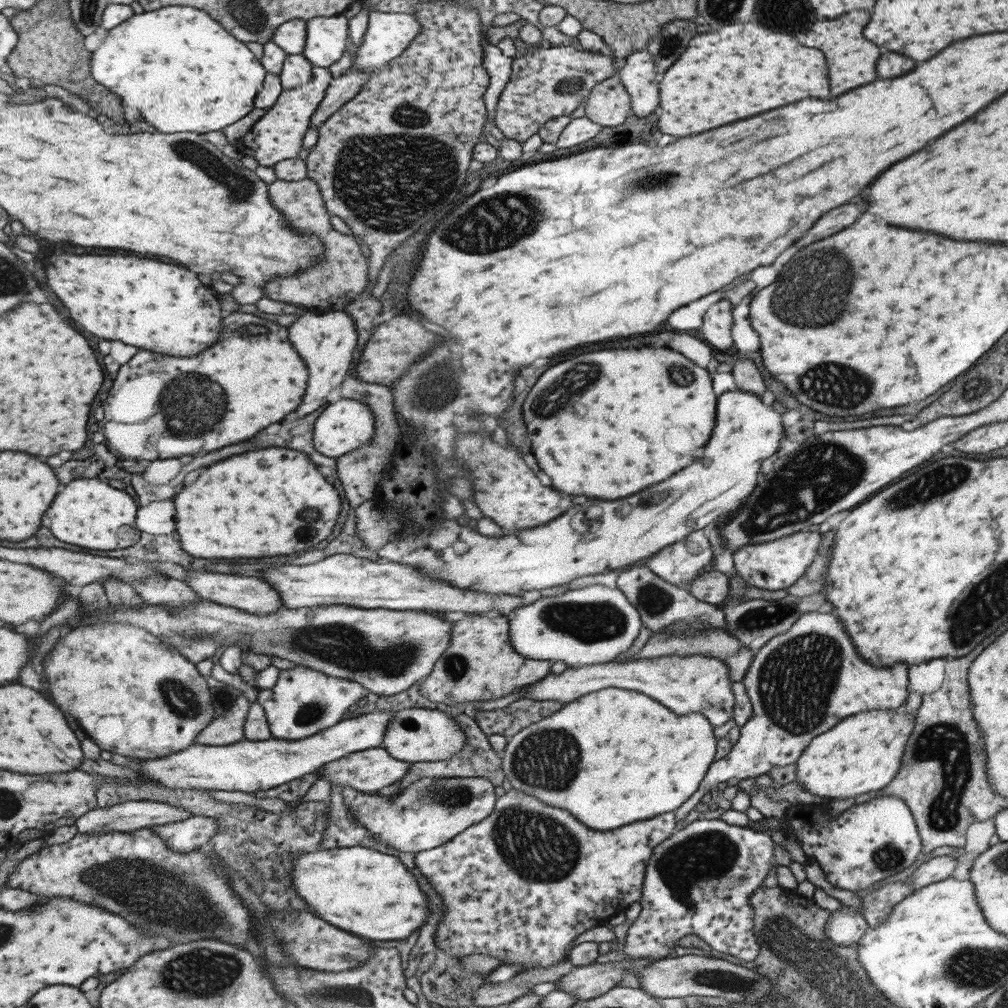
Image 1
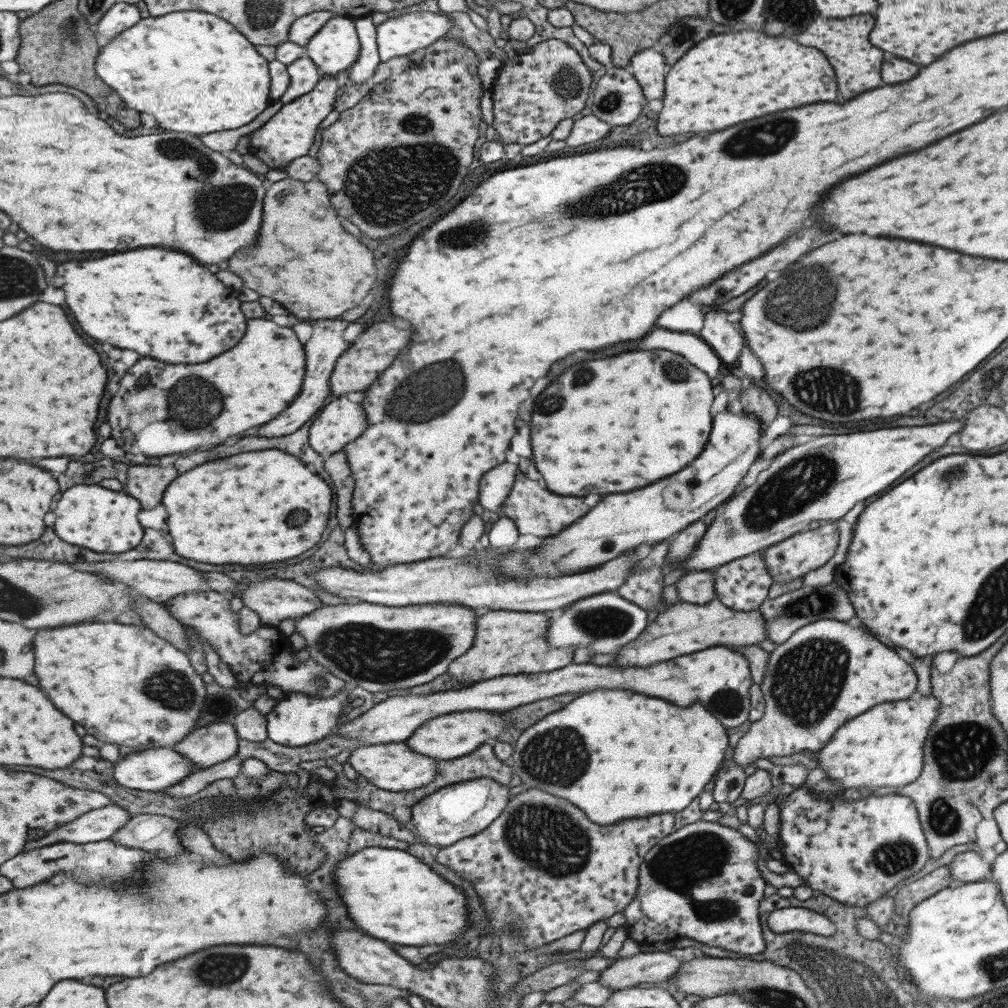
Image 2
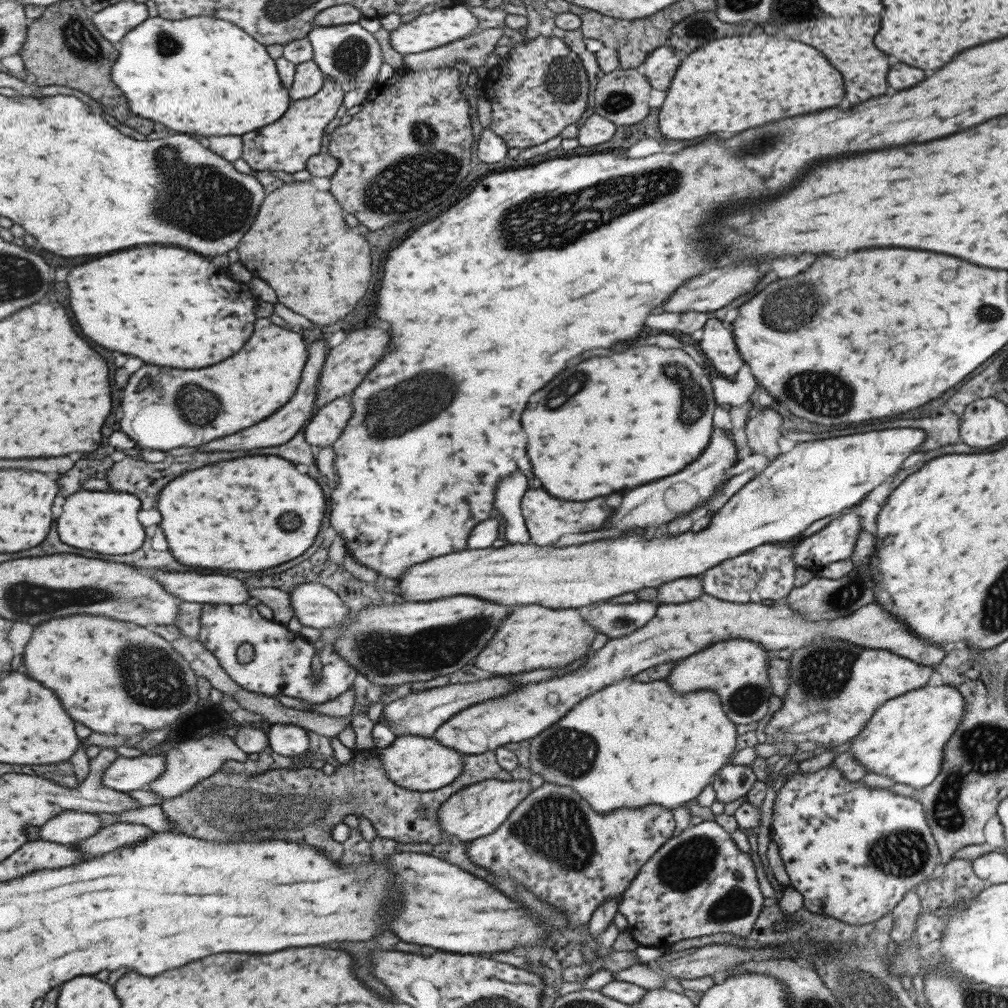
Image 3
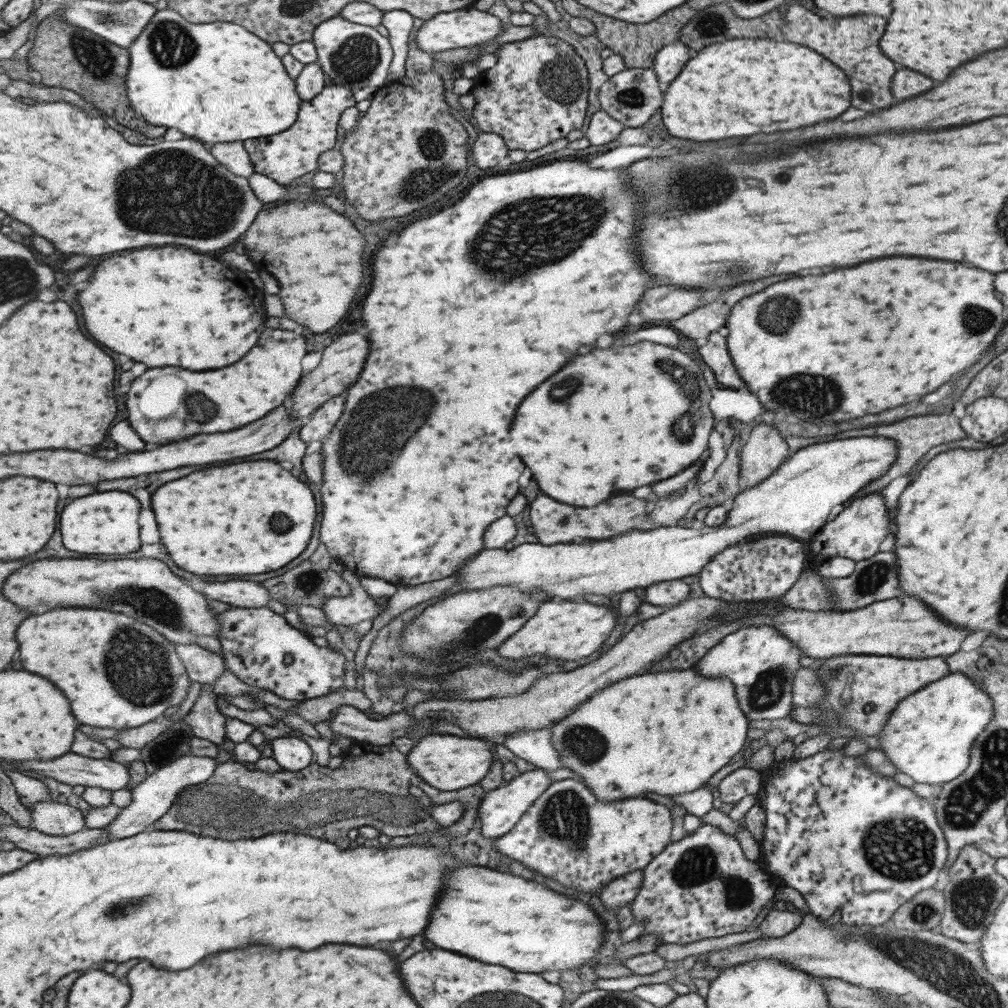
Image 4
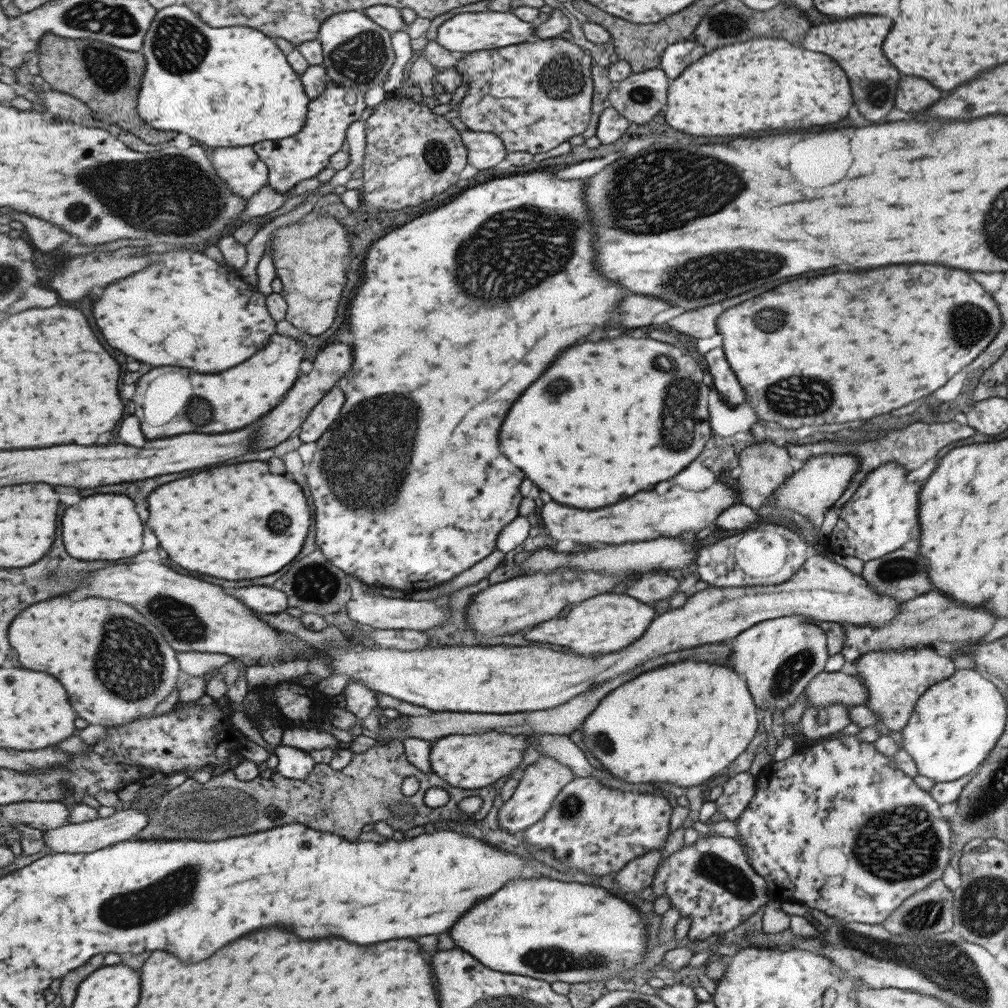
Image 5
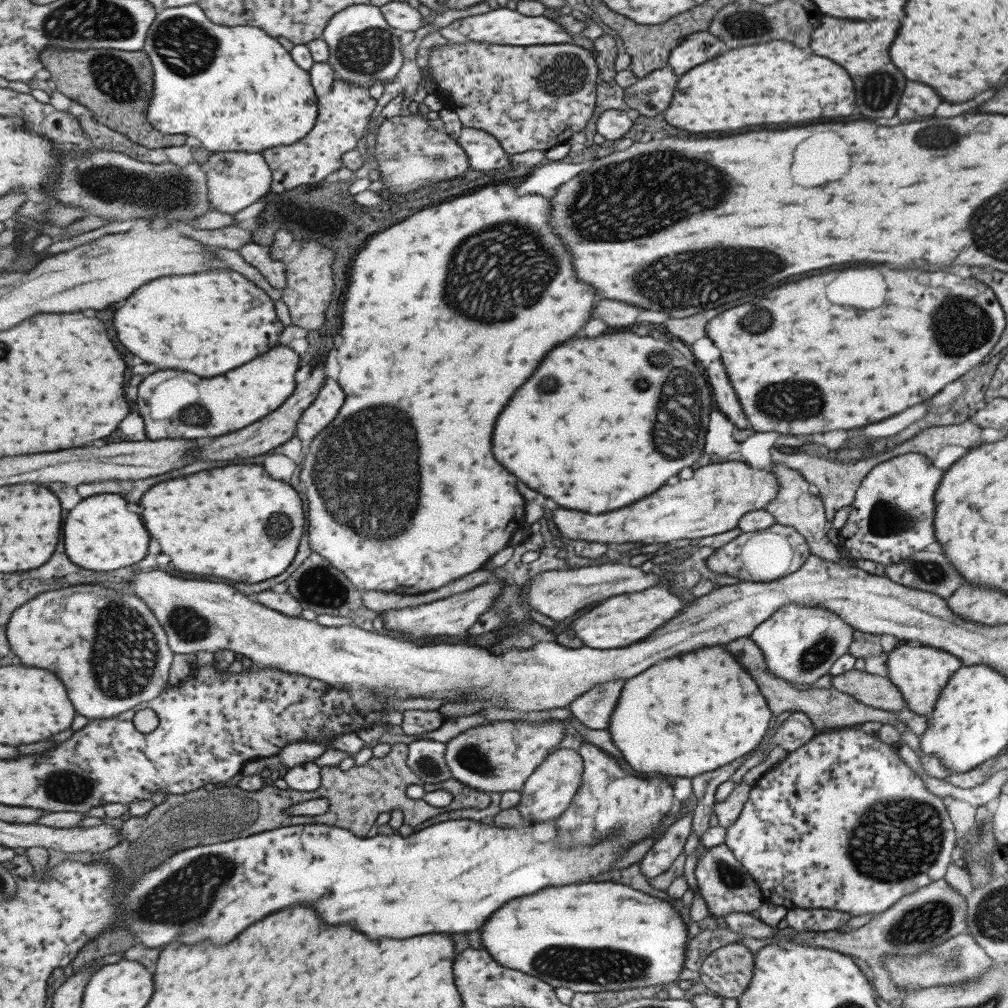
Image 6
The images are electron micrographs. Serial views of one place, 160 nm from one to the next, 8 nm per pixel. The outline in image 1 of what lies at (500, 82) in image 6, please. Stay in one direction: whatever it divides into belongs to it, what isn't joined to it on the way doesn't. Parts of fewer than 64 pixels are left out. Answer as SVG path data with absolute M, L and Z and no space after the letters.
M559 46L545 50L540 48L532 54L519 56L514 59L509 83L499 99L495 125L505 138L525 142L533 134L538 134L548 120L575 110L585 94L589 95L594 86L615 74L613 58L599 51L585 52L585 49Z

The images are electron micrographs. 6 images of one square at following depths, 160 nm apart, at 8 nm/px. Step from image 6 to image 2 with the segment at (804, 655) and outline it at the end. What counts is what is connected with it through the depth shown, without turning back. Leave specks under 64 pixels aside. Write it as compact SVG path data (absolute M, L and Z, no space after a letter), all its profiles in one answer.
M713 646L676 656L644 667L637 665L593 665L571 663L559 670L530 675L499 676L467 685L459 690L443 691L429 695L392 697L364 712L358 719L338 728L340 734L365 744L387 744L406 741L427 720L457 711L490 710L510 711L512 708L551 699L563 694L583 695L600 689L623 689L663 698L677 706L700 702L724 727L734 727L747 720L749 710L748 689L753 684L748 675L747 661L731 647Z

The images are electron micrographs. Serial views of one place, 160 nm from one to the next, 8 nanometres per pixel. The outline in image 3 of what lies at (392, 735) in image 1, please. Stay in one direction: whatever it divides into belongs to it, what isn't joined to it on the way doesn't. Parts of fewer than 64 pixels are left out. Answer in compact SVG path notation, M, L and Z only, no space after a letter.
M707 594L681 604L657 605L656 609L655 615L644 627L625 636L608 639L603 647L589 656L575 671L561 677L520 686L513 693L461 710L445 721L433 737L441 744L469 755L495 751L509 742L529 741L558 723L567 711L581 699L591 696L593 692L630 678L645 668L663 662L678 662L711 644L730 638L756 642L773 653L782 648L794 651L819 639L839 639L861 648L883 649L915 661L915 664L933 668L946 655L943 646L933 645L918 636L913 636L905 630L905 626L901 626L901 622L895 622L884 608L873 602L860 606L851 615L831 621L805 621L805 617L793 613L786 604L778 602L735 604Z

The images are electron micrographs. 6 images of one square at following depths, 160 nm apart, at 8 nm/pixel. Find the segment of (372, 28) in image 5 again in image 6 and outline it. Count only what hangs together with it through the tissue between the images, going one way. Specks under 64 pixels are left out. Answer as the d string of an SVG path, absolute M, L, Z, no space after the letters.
M356 4L338 12L326 26L324 39L330 46L328 63L335 71L336 79L371 87L378 82L393 81L403 66L402 31L387 22L381 7L372 4Z

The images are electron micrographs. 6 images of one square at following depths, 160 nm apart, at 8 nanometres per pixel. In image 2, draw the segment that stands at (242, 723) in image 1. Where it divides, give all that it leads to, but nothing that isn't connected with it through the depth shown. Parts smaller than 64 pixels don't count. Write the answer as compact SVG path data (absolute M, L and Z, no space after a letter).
M219 721L196 728L173 749L190 758L198 770L231 760L239 752L238 730L235 723Z

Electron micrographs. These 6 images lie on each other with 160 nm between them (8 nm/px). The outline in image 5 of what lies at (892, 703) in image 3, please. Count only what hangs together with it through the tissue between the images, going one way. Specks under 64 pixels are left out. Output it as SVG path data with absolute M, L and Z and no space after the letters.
M975 669L956 670L949 678L927 688L915 701L907 722L900 728L901 749L911 760L919 776L934 782L949 782L973 772L986 754L993 748L996 738L1002 734L1006 721L1006 701L991 682L983 679Z

